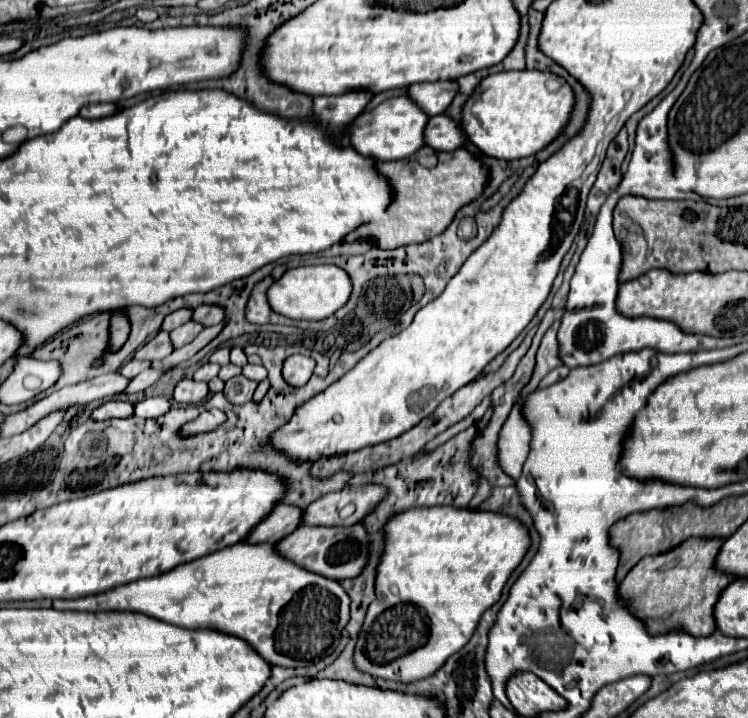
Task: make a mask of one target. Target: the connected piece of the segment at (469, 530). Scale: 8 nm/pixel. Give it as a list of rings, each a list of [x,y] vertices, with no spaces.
[[[424,506],[398,512],[384,524],[384,536],[384,552],[376,568],[376,600],[368,606],[356,640],[354,668],[382,680],[410,684],[432,676],[448,656],[470,640],[480,616],[498,602],[508,576],[522,562],[530,536],[518,520],[504,514],[454,506]]]

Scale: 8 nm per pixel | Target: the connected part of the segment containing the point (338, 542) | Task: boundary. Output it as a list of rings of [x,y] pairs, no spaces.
[[[360,524],[350,528],[298,528],[296,532],[284,536],[284,540],[276,542],[276,548],[284,552],[290,560],[296,560],[302,568],[308,568],[316,574],[328,576],[332,580],[358,576],[366,564],[368,556],[368,534]]]

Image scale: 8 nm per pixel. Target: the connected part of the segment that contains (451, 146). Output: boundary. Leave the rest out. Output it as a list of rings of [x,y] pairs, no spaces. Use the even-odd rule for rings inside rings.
[[[432,116],[428,120],[428,128],[424,128],[424,144],[436,148],[438,152],[452,152],[462,148],[466,142],[466,134],[462,128],[452,122],[448,116]]]

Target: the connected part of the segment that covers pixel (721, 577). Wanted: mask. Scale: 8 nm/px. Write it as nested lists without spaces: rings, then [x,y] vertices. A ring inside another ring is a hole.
[[[690,538],[672,552],[646,556],[620,582],[620,602],[646,626],[652,636],[668,634],[674,628],[682,628],[692,636],[710,636],[716,630],[714,604],[720,592],[732,582],[732,576],[714,570],[714,558],[720,546],[722,540]]]

